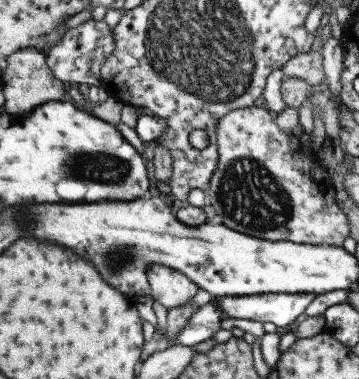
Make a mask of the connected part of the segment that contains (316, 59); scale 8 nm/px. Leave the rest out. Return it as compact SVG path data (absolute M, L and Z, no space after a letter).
M319 52L300 53L284 63L278 73L281 77L300 79L308 86L318 86L325 83L325 74Z

